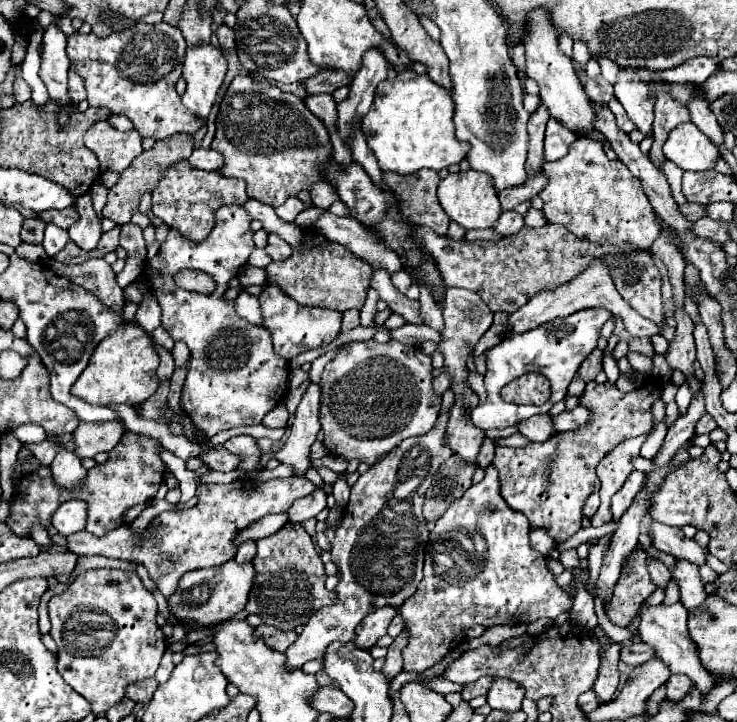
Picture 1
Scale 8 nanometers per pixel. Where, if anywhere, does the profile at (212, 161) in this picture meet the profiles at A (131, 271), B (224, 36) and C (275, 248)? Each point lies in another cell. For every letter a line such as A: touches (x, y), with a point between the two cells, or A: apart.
A: apart
B: apart
C: apart

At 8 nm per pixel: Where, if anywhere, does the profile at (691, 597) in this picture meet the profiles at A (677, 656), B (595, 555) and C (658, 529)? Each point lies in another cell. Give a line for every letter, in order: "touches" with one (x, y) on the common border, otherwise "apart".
A: touches (684, 606)
B: apart
C: touches (689, 561)

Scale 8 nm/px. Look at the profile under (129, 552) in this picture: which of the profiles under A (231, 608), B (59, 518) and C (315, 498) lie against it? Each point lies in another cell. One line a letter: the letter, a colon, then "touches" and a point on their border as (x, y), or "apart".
A: touches (196, 569)
B: touches (75, 532)
C: touches (300, 497)

